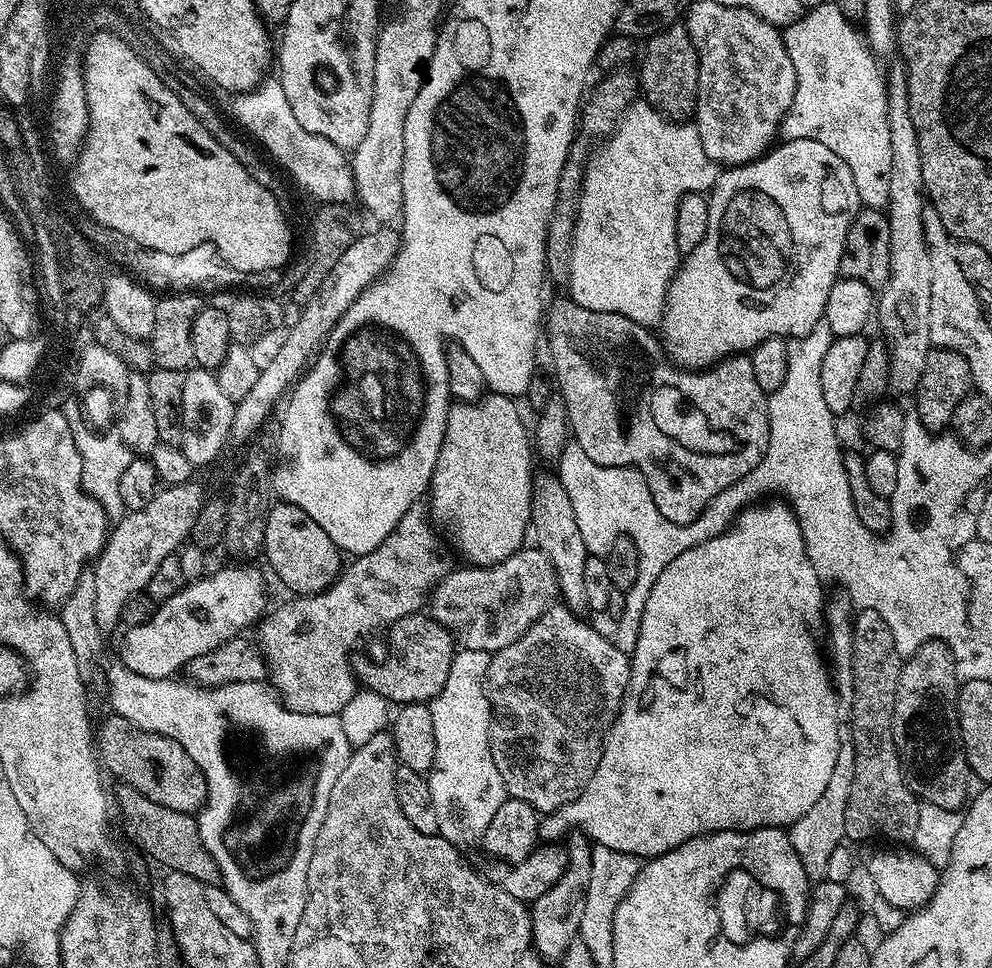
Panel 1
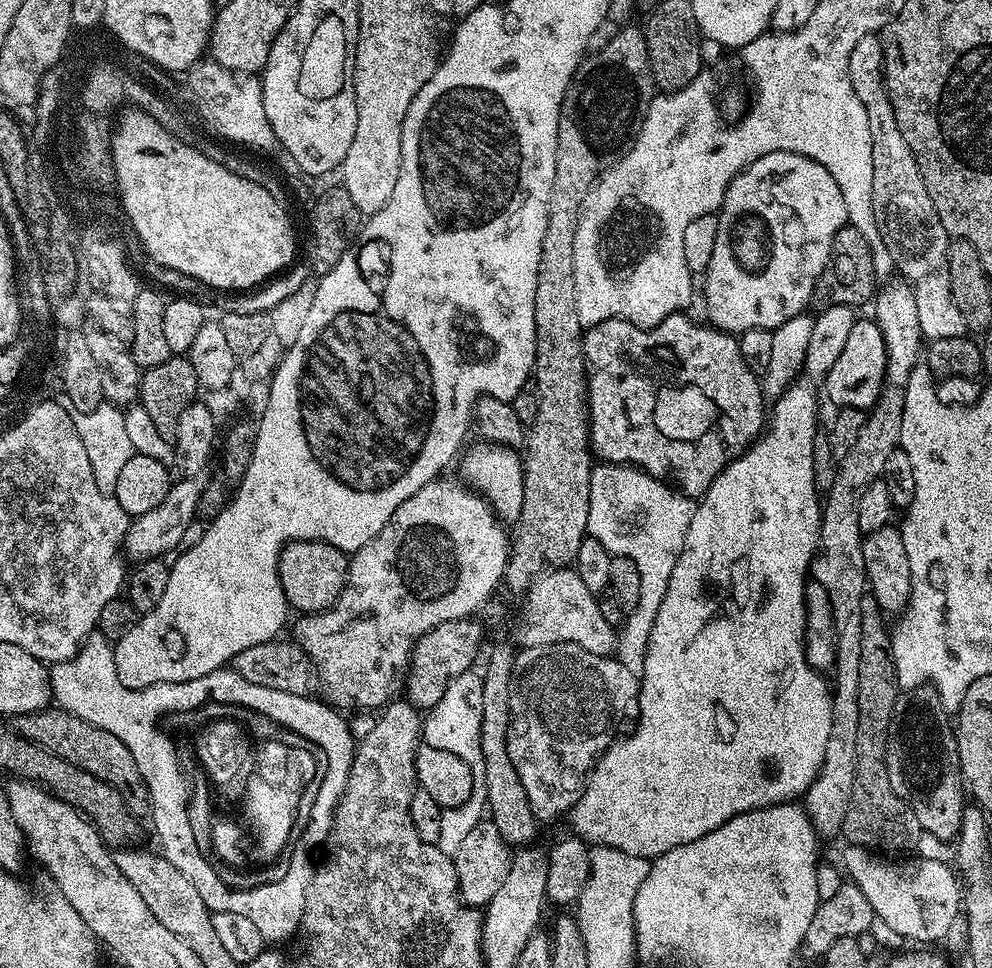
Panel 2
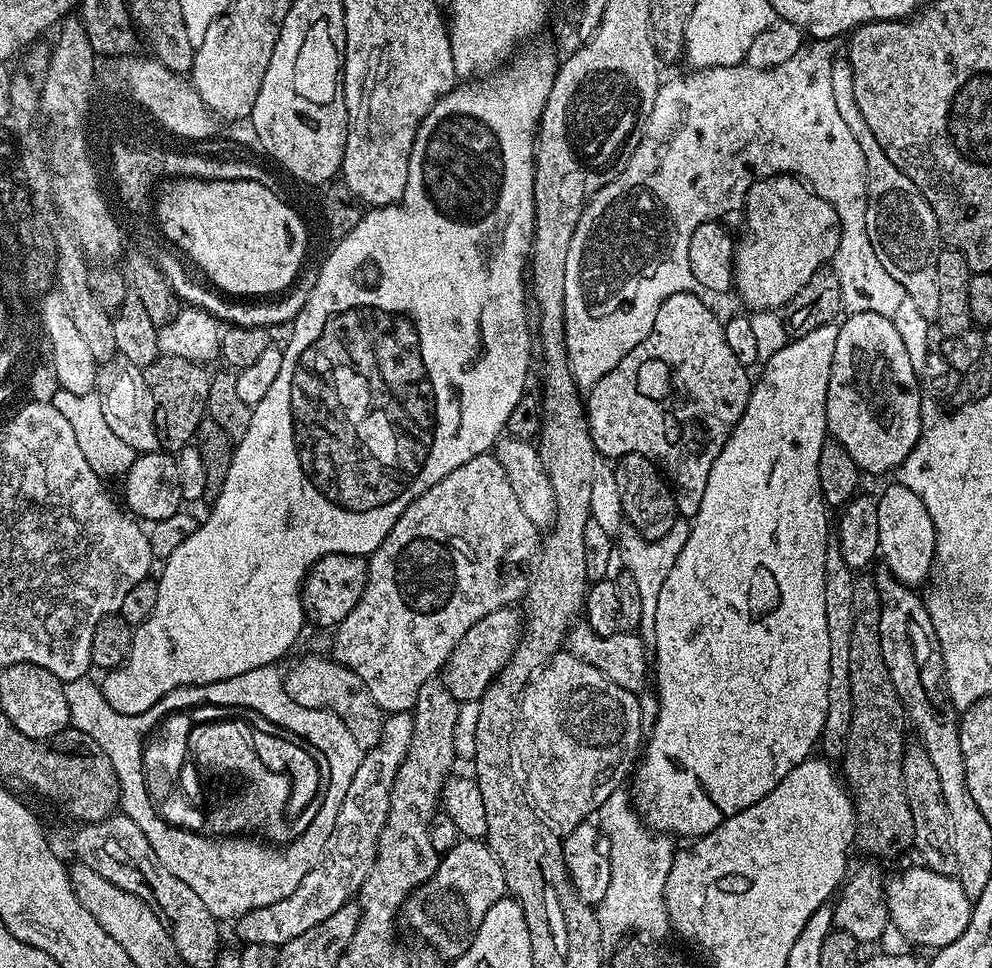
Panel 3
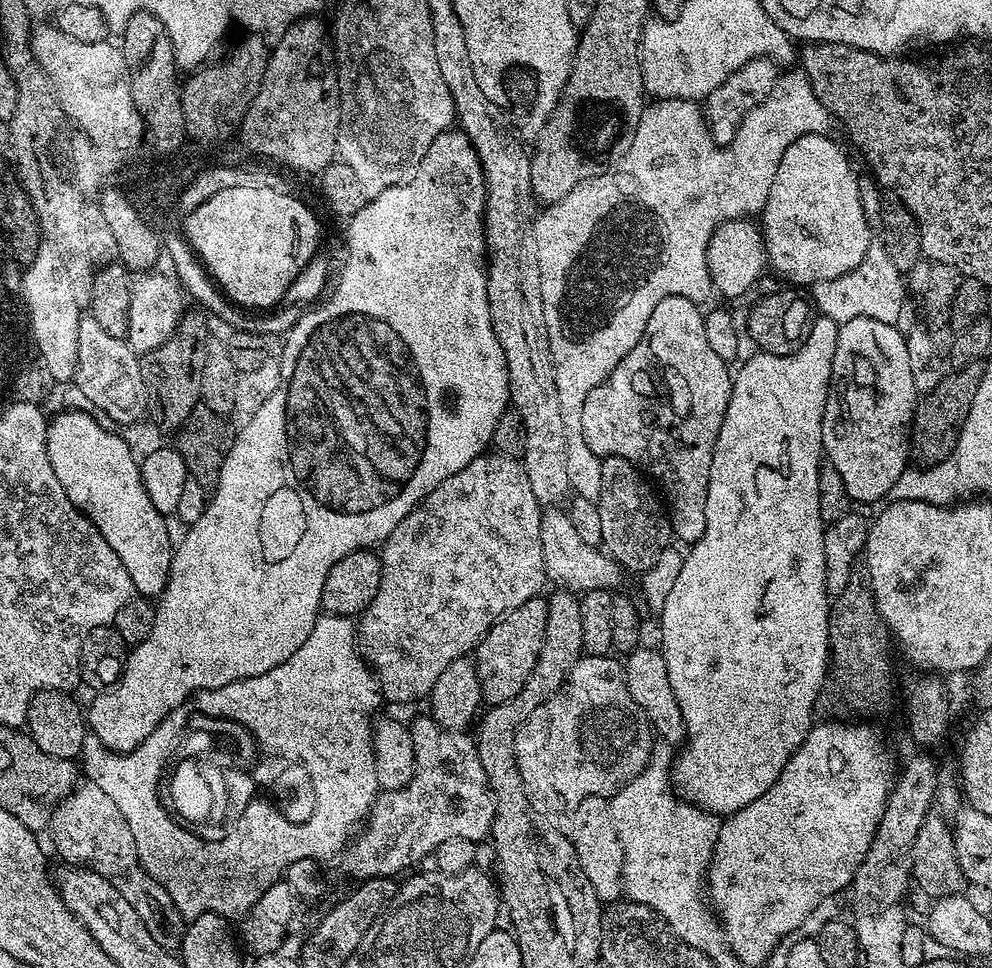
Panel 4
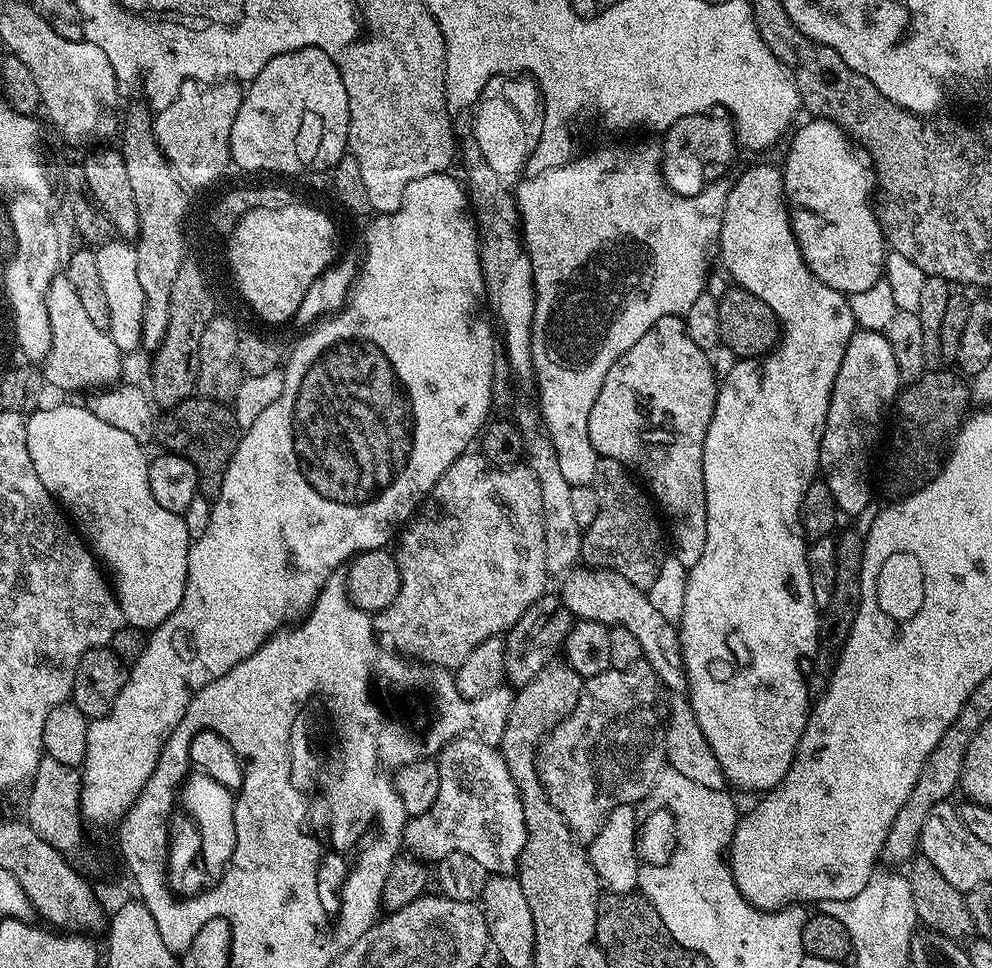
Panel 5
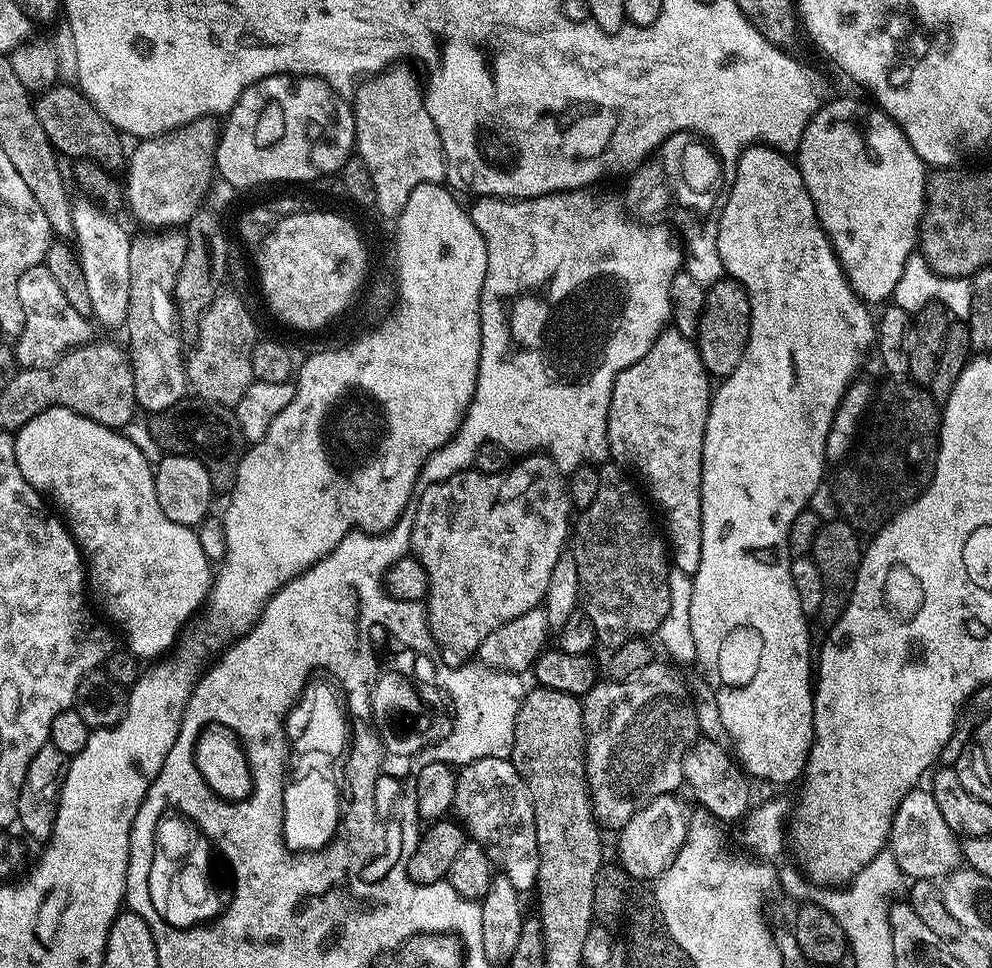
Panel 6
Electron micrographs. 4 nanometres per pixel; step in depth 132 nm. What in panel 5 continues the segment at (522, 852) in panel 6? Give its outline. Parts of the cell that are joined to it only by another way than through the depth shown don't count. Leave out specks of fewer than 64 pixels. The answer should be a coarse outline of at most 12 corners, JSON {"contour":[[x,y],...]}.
{"contour":[[465,734],[435,757],[438,798],[404,826],[421,862],[520,866],[522,798],[495,747]]}

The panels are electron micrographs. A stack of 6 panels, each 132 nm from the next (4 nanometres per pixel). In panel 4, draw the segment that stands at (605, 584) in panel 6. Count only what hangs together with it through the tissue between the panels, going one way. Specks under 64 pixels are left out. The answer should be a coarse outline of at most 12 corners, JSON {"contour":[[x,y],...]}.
{"contour":[[605,456],[603,551],[621,569],[648,572],[674,540],[645,473]]}

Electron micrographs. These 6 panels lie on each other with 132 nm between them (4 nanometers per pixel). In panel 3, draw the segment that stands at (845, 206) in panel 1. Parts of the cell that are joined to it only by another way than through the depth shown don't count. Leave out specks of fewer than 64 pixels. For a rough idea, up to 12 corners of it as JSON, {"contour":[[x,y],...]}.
{"contour":[[791,174],[757,180],[735,295],[783,309],[838,250],[838,214]]}

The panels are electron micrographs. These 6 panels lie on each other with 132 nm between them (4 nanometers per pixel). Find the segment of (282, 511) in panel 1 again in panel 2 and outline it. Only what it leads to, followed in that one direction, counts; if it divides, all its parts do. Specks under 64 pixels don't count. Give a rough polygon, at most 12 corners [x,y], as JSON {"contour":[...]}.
{"contour":[[294,540],[278,558],[289,609],[332,608],[349,557],[321,540]]}

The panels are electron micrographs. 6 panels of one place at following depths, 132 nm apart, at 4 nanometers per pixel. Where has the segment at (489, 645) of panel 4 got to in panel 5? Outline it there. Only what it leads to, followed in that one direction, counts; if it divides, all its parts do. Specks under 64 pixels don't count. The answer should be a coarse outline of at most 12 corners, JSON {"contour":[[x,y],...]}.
{"contour":[[545,594],[504,640],[504,675],[529,684],[563,649],[574,623]]}

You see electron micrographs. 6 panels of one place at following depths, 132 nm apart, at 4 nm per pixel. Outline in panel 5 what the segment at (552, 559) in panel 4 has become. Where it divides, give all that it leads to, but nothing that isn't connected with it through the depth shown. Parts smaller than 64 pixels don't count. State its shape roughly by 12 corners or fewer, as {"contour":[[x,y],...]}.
{"contour":[[578,568],[575,619],[623,627],[669,693],[688,688],[679,629],[616,571]]}

